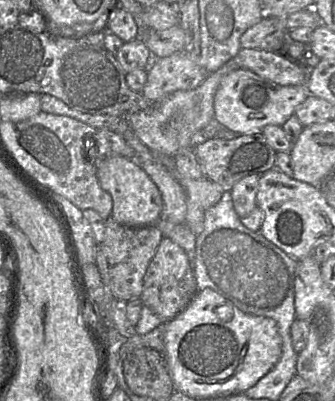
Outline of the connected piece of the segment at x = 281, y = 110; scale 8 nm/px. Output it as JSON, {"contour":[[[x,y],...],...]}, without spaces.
{"contour":[[[239,69],[227,74],[214,97],[214,119],[239,134],[262,132],[268,125],[283,126],[296,109],[311,95],[306,85],[282,86],[252,71]]]}

